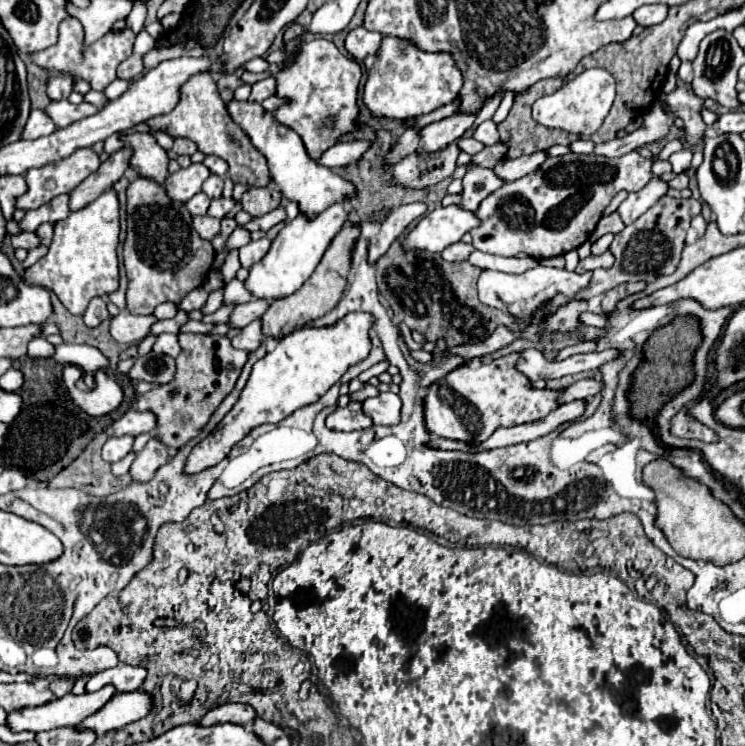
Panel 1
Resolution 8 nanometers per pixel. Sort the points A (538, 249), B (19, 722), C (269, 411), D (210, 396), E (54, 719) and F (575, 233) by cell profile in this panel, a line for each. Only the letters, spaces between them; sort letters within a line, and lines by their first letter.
A F
B E
C
D

